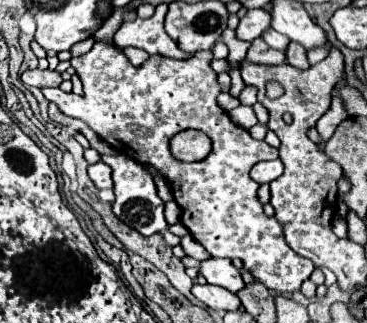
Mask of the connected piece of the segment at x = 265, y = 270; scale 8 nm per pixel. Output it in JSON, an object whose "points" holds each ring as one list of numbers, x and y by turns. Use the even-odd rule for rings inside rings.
{"points":[[95,41,93,49,81,57,71,59,71,65,77,67,77,75,83,83,83,95,73,97,67,107,59,105,61,111,67,109,69,117,81,119,87,123,103,141,107,141,115,151,125,153,137,159,141,165,153,165,159,169,173,185,173,197,181,207,181,223,189,229,195,241,199,241,213,257,229,257,229,259,243,259,243,267,261,281,267,289,279,293,293,293,301,289,301,283,309,279,313,273,313,263,301,255,297,255,283,237,281,225,277,219,267,217,263,213,263,205,257,199,259,185,249,177,249,171,255,163,263,159,277,159,277,149,265,141,255,141,249,131,235,127,229,121,229,115,217,105,217,95,221,85,217,83,217,73,211,69,213,53,201,51,193,53,189,59,171,59,163,55,151,55,141,67,133,67,123,51,107,41],[185,129,199,129,203,131,211,143,211,153,197,163,183,163,177,161,169,151,169,139]]}

